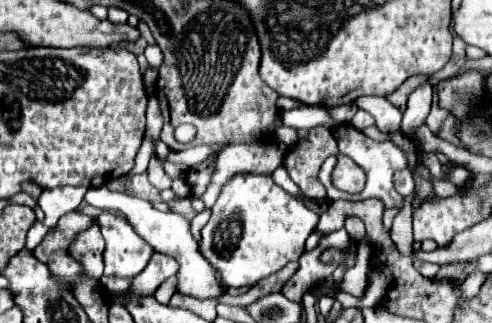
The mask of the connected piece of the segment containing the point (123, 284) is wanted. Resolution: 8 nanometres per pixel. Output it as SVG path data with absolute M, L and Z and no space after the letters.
M101 277L101 285L109 293L125 293L131 285L131 279L119 279L119 277Z

